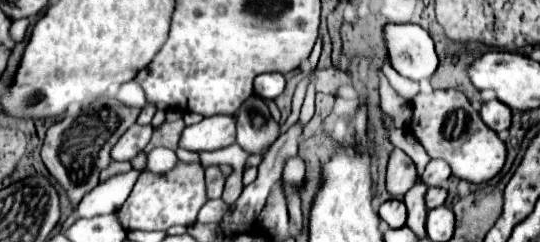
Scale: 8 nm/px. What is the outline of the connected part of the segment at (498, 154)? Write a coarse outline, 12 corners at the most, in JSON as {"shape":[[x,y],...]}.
{"shape":[[459,90],[413,98],[411,130],[429,156],[481,184],[505,142]]}

